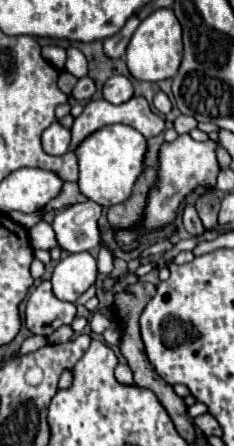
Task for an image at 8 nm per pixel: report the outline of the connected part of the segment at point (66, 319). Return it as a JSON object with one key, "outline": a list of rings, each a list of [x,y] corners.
{"outline":[[[42,281],[28,297],[26,303],[26,327],[34,335],[48,337],[62,325],[70,325],[76,317],[74,303],[56,299],[50,281]]]}

